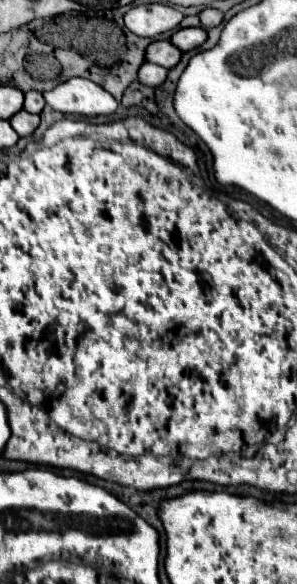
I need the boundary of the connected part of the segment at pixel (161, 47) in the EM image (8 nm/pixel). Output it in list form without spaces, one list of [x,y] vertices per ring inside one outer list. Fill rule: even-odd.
[[[153,42],[149,44],[147,52],[145,52],[145,60],[163,68],[173,68],[181,58],[181,50],[177,50],[171,42]]]

